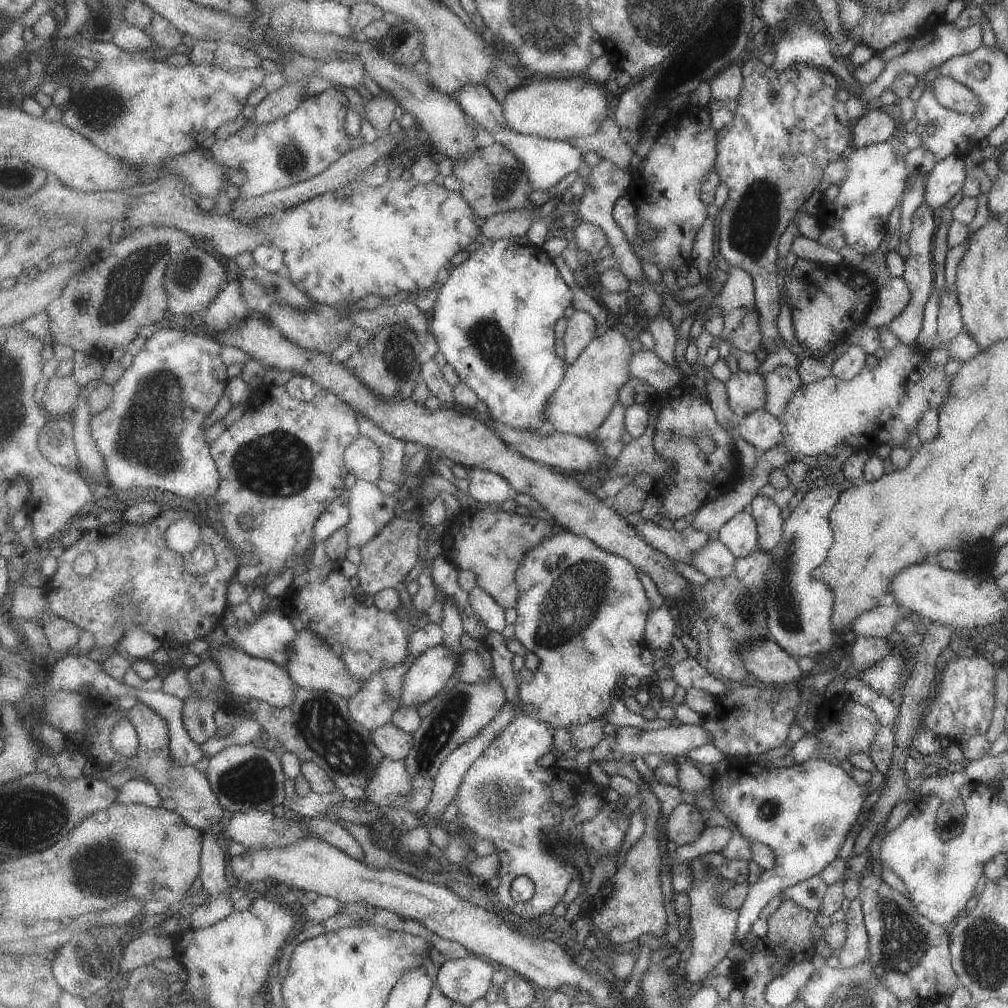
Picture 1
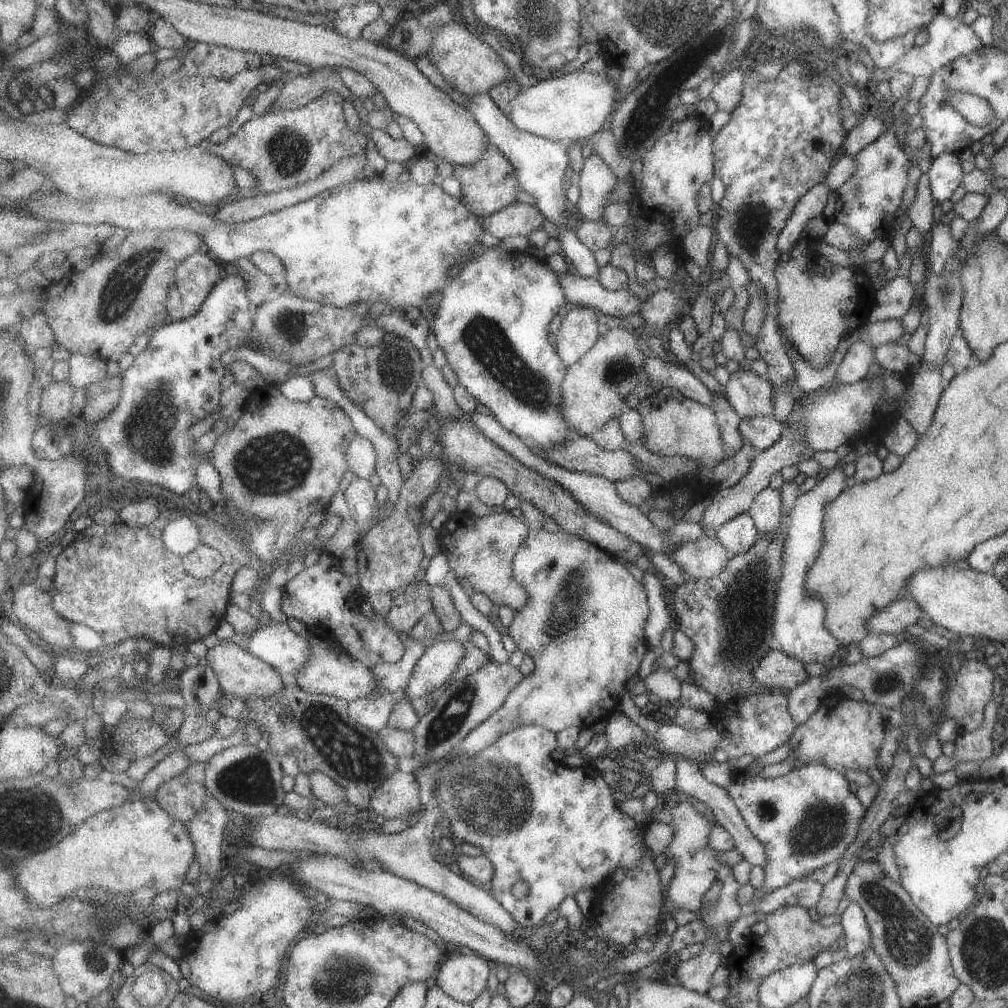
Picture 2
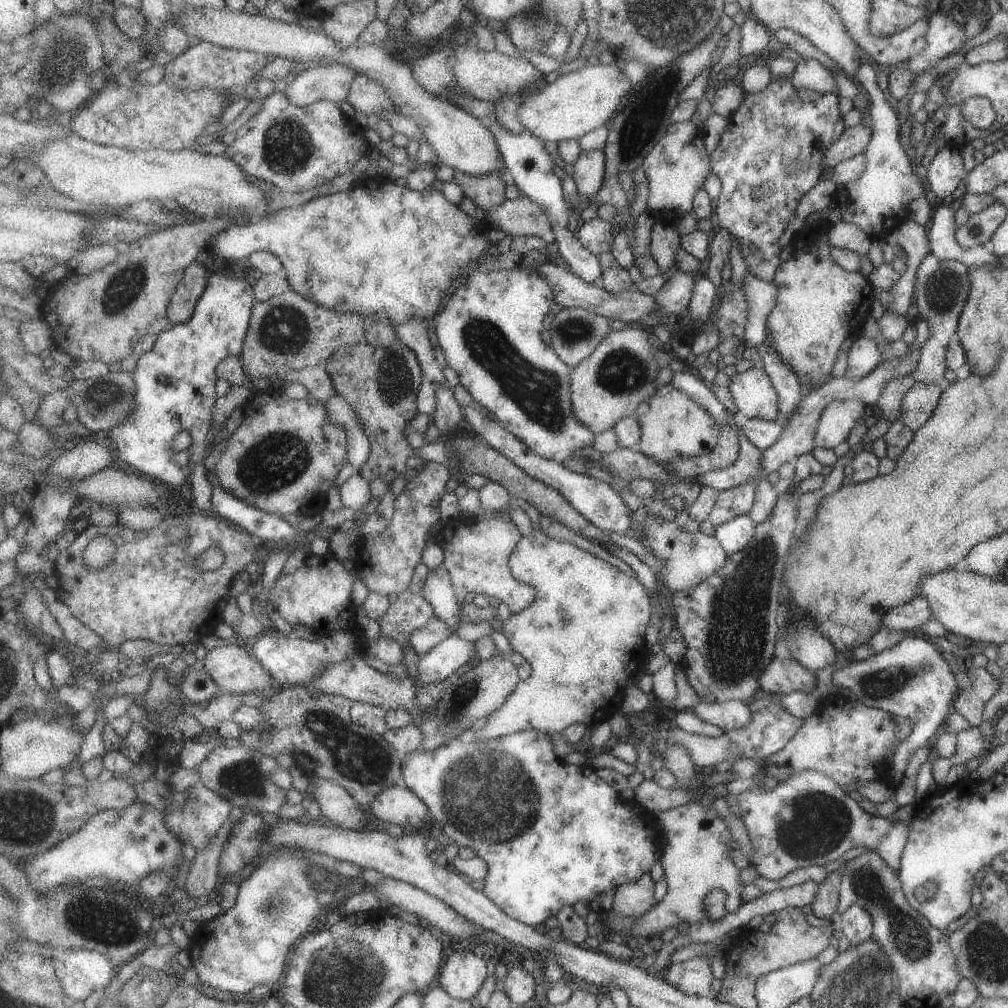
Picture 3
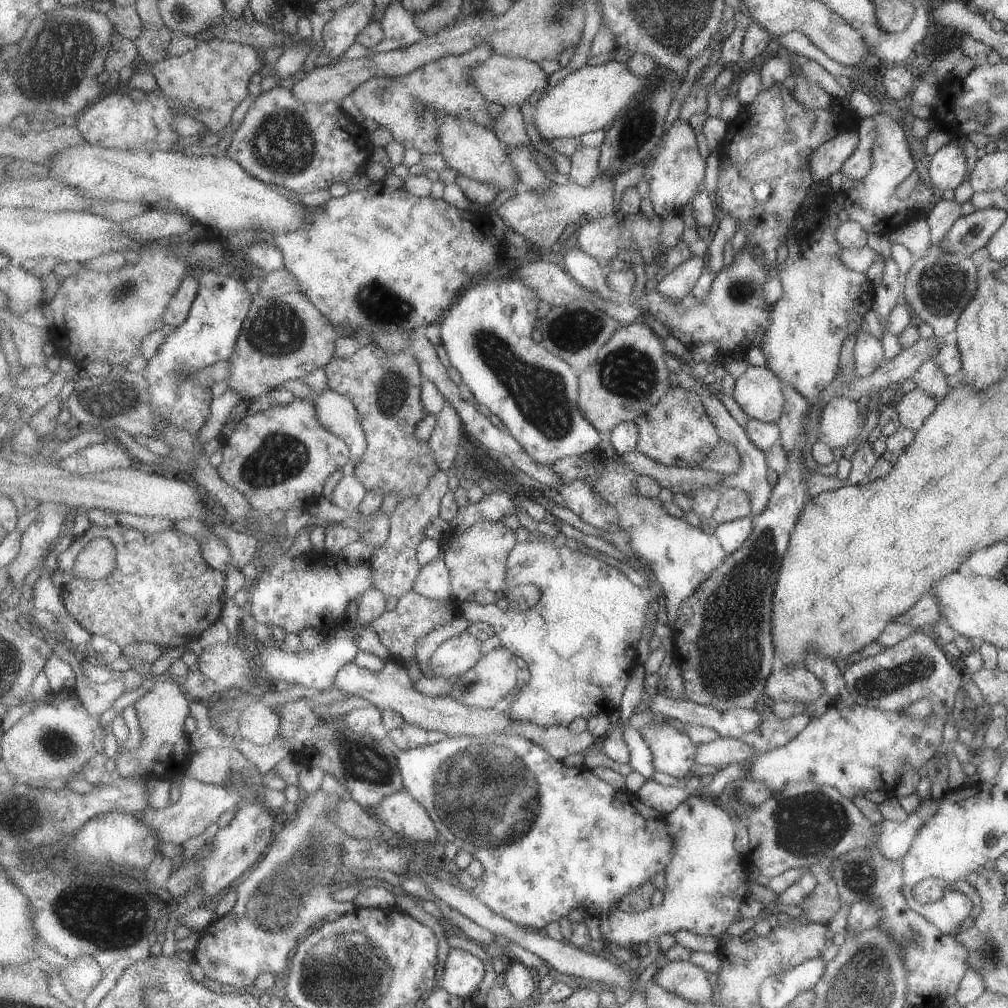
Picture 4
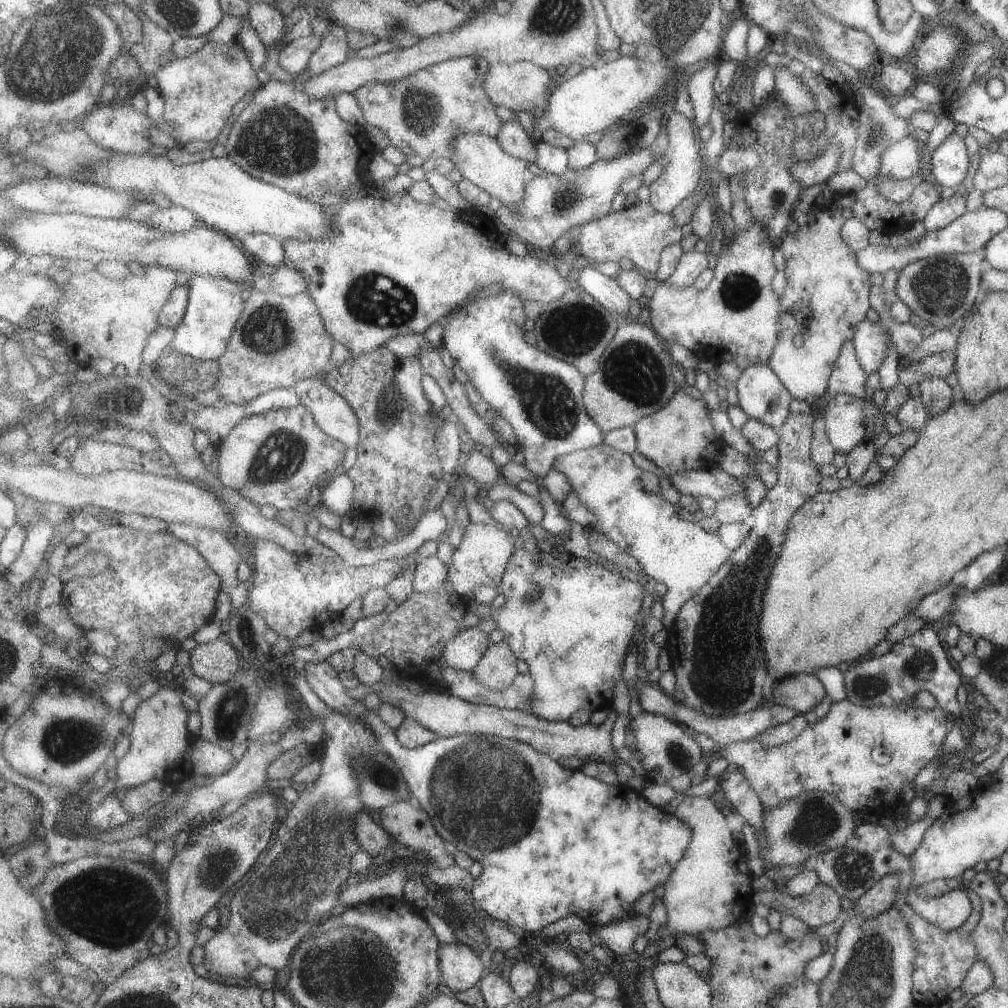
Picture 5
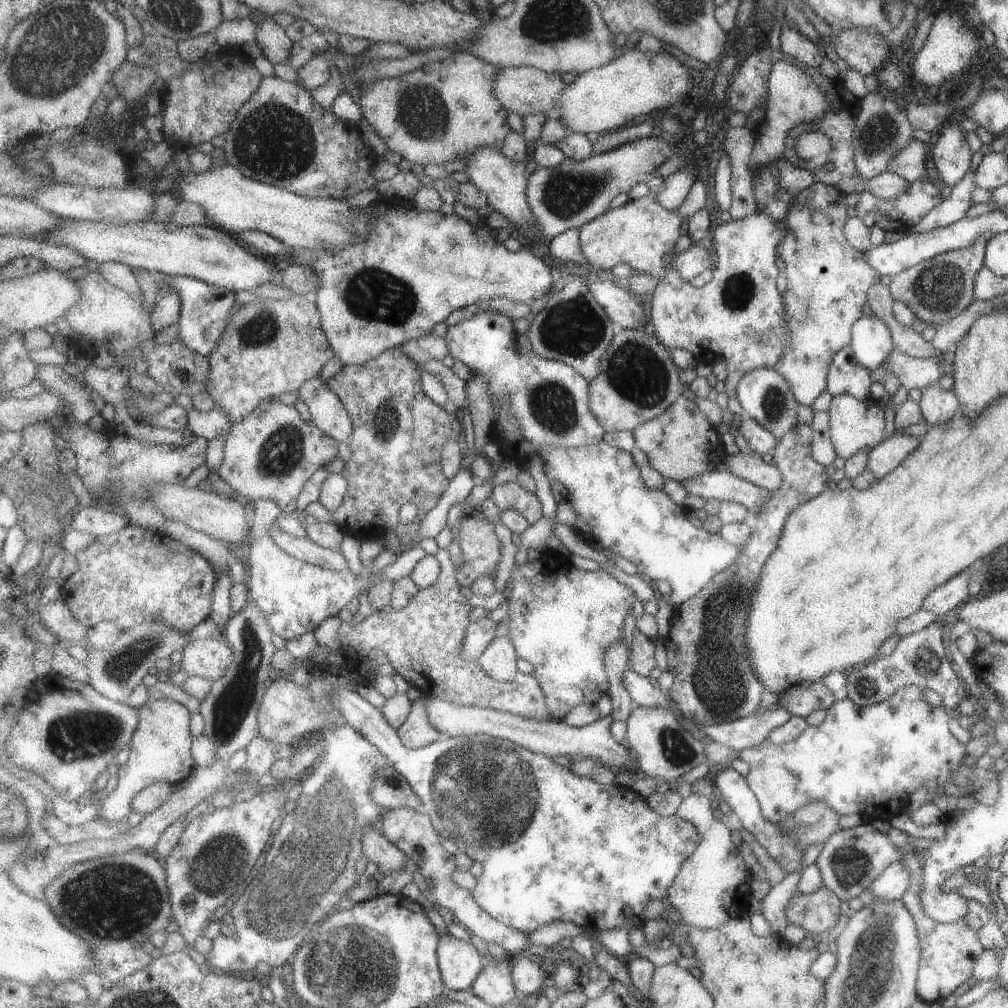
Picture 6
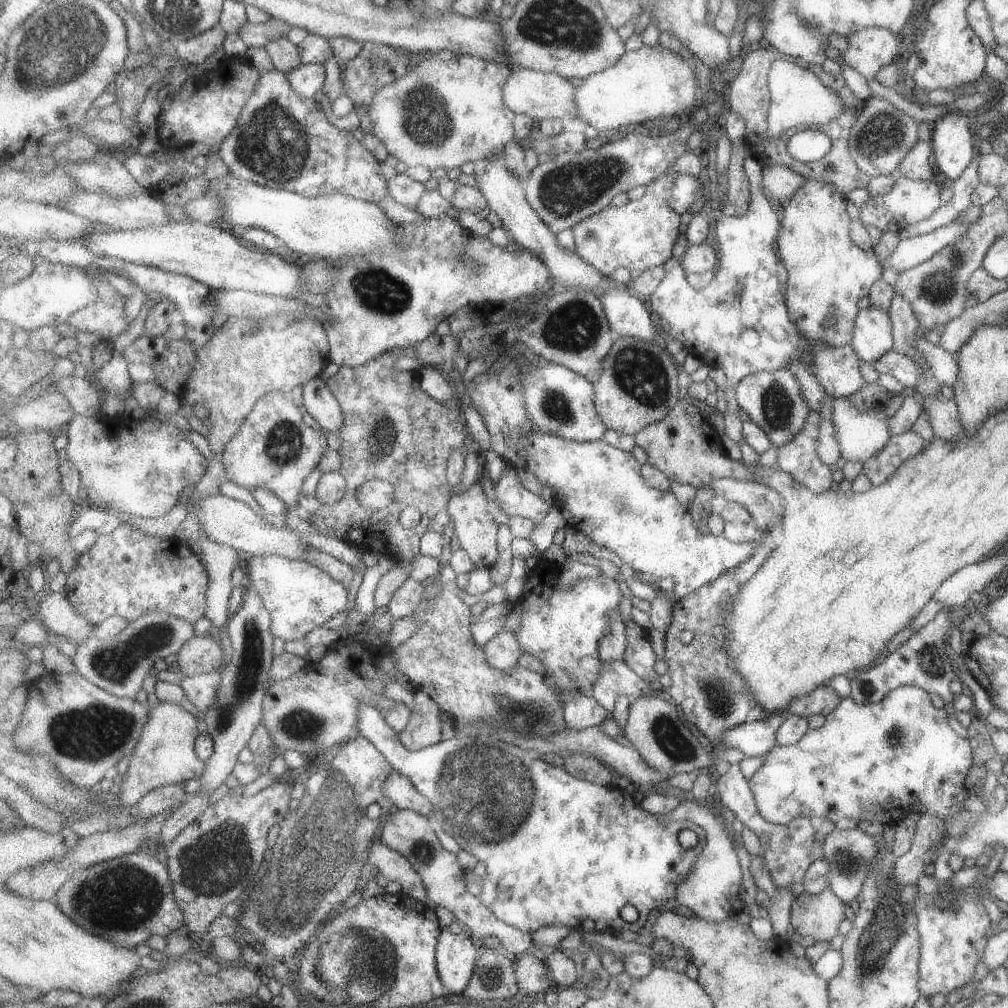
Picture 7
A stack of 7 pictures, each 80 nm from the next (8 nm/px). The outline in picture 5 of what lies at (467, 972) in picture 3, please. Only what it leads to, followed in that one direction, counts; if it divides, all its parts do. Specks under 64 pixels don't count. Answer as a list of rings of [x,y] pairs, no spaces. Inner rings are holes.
[[[453,941],[441,945],[442,982],[455,992],[472,989],[486,975],[480,954]]]

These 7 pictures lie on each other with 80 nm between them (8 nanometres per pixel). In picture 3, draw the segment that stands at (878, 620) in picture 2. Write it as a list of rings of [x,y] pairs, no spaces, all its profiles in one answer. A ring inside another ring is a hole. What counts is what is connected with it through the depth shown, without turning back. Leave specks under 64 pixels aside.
[[[917,595],[905,605],[896,606],[882,620],[882,627],[900,631],[916,631],[921,624],[932,618],[927,601]]]

